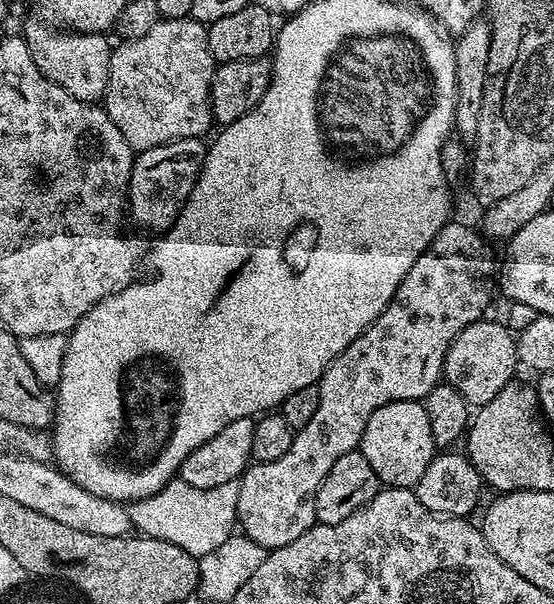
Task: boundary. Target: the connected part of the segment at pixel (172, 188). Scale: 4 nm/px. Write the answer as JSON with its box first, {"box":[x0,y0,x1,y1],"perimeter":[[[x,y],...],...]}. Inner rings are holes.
{"box":[127,138,206,233],"perimeter":[[[183,138],[137,152],[129,179],[127,216],[149,232],[164,233],[173,227],[175,218],[187,202],[205,161],[206,145],[197,138]]]}

